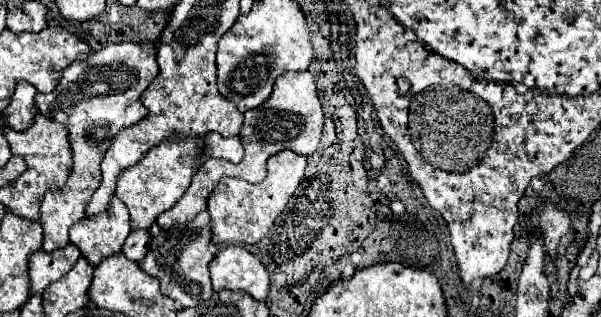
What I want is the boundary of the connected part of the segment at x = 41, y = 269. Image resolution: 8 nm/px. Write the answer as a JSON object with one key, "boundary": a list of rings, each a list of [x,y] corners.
{"boundary":[[[67,244],[57,252],[35,252],[29,258],[29,276],[31,276],[31,294],[41,294],[51,282],[67,274],[77,258],[81,256],[75,244]]]}

